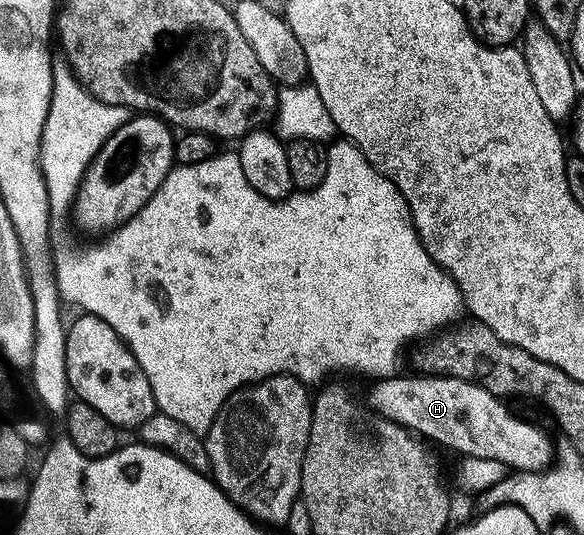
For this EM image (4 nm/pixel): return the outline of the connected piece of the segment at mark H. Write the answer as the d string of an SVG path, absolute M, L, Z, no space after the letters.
M418 373L410 377L394 376L375 380L366 398L367 405L382 417L461 456L496 459L516 471L542 471L553 464L555 446L551 436L516 417L487 388L459 377Z

